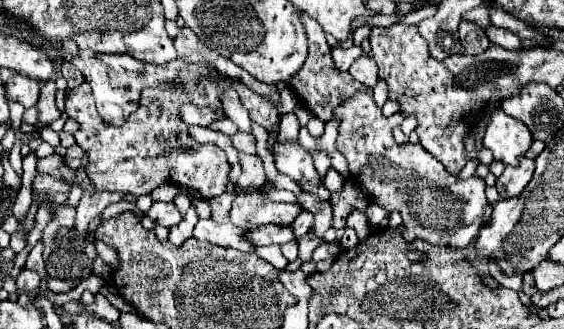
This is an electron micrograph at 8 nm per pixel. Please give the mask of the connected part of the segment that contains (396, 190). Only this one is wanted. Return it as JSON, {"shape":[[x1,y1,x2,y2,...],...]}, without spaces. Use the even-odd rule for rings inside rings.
{"shape":[[357,93,353,99,341,103,333,117,339,119,337,151,349,161,351,175,363,185,369,201,385,207,387,211,399,211,403,217,405,241,423,239,433,245,445,245,453,249,467,247,481,229,481,215,485,205,485,181,471,177,457,181,445,167,433,159,421,145,399,145,393,139,393,127,401,125,401,113,383,117,373,97],[429,179,429,191,419,191,421,181]]}

